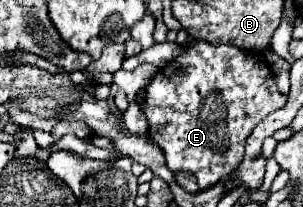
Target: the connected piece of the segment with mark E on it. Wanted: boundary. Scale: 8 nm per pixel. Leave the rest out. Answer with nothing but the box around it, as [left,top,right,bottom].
[142,38,286,190]

